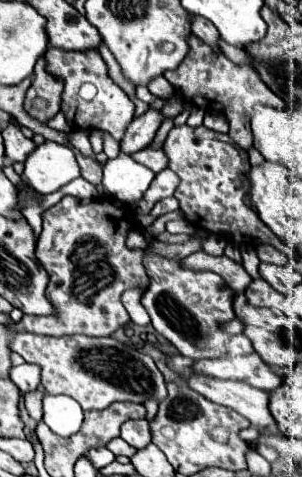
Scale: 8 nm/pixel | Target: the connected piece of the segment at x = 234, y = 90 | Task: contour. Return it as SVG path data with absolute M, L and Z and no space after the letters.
M190 35L190 57L182 61L182 65L174 71L166 71L164 77L172 83L176 93L184 97L184 101L196 103L196 99L206 99L208 105L222 115L226 115L230 123L230 137L236 145L250 151L252 149L252 131L250 131L250 113L254 113L254 105L272 105L276 109L286 109L286 101L278 97L274 91L268 89L268 85L258 77L258 73L252 67L240 67L226 59L222 53L214 51L204 41L198 41L198 37Z

